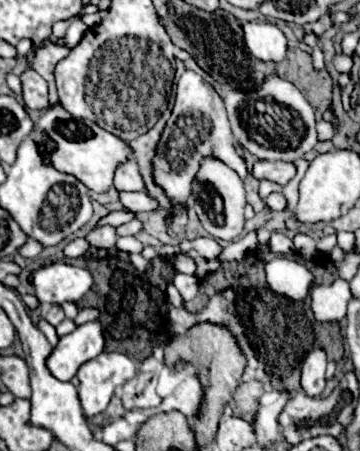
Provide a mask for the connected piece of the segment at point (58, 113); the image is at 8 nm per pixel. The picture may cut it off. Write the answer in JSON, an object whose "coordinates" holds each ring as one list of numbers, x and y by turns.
{"coordinates":[[54,104,52,108,48,108,44,116,38,120,38,124,34,126,34,140,42,142,44,134,48,134,58,144,58,150,52,156,48,156,46,162,54,164,54,168,58,168,60,172,76,176,86,188,100,194,112,188,116,168,124,164,124,160,130,160,134,154,128,142,120,140,118,136,112,136,110,132,100,128,96,122,72,118,60,104]]}

